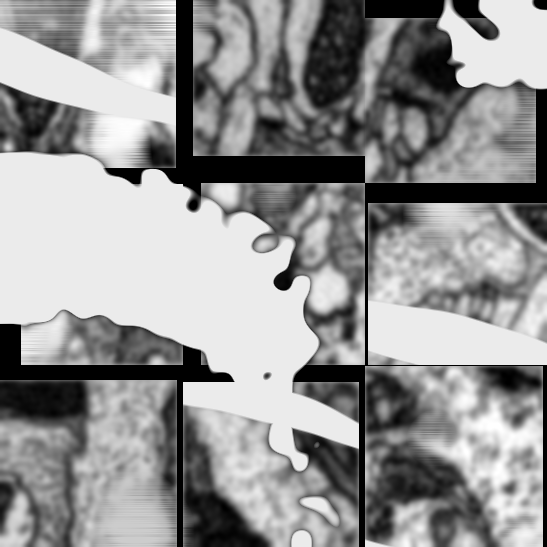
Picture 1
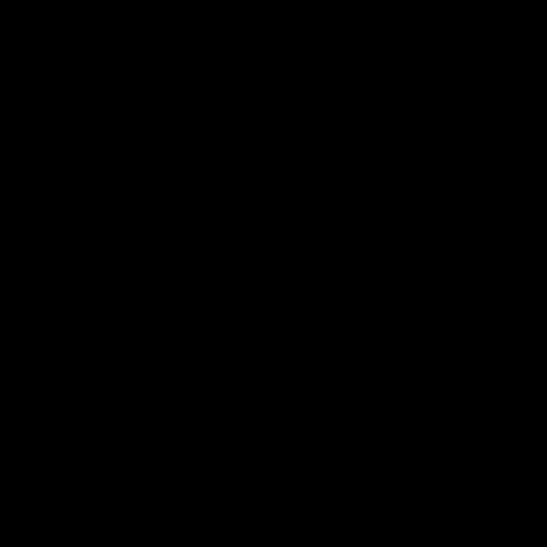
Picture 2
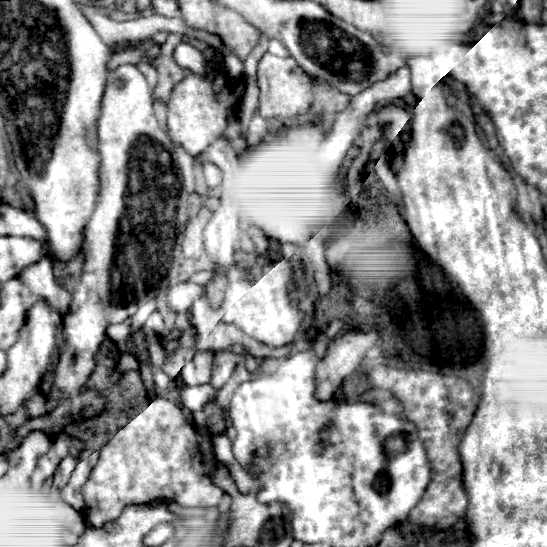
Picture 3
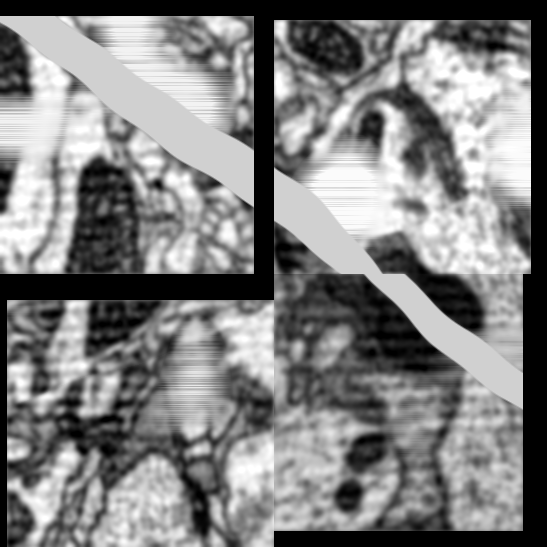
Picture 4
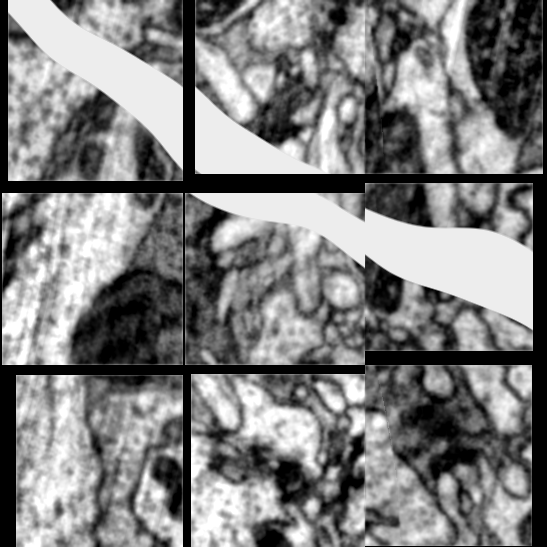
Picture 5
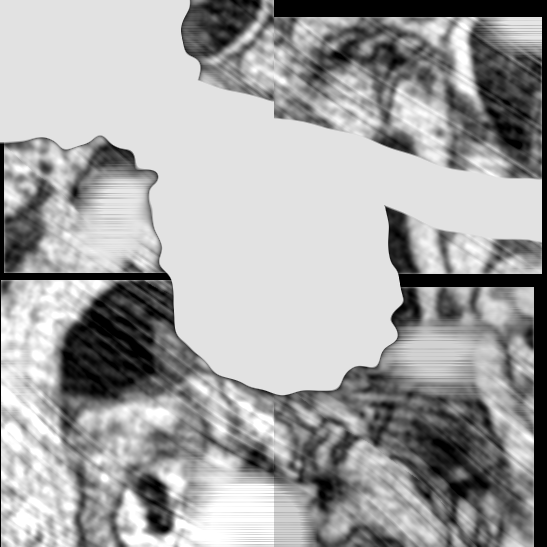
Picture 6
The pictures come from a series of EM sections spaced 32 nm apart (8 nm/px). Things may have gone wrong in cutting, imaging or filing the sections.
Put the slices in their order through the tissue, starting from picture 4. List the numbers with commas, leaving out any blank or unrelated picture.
4, 3, 5, 6, 1

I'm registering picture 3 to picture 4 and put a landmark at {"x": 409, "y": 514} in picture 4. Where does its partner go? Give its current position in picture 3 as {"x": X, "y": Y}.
{"x": 438, "y": 509}

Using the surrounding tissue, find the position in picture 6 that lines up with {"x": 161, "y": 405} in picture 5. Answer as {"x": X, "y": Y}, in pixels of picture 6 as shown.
{"x": 141, "y": 416}

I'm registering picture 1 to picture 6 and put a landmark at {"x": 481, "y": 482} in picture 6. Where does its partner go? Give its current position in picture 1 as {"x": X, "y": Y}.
{"x": 402, "y": 99}

